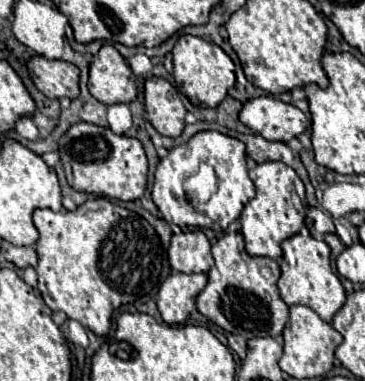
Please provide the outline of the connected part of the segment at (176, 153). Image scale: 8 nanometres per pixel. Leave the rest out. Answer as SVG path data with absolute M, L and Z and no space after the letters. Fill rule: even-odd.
M202 131L196 133L188 143L170 149L168 157L160 159L156 175L154 175L154 189L152 189L152 201L160 209L162 217L168 223L176 223L178 227L194 227L194 229L214 229L224 231L232 221L236 221L244 209L244 205L254 199L256 189L254 183L248 177L246 167L246 147L242 141L222 135L218 131ZM200 163L208 163L214 167L214 171L220 177L218 191L200 205L198 201L190 199L184 191L184 179L198 171Z

